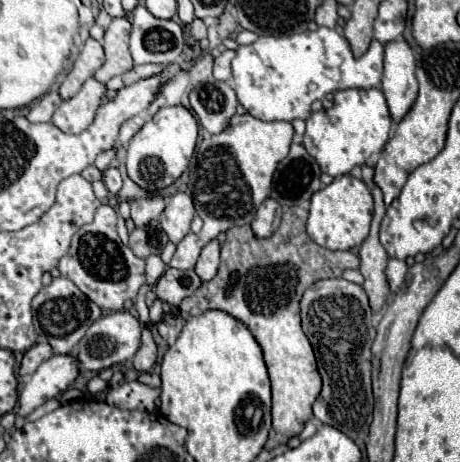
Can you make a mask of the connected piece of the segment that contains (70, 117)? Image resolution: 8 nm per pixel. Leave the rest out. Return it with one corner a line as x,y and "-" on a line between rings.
89,78
71,100
65,100
55,110
51,124
67,134
83,132
93,122
103,94
105,86
99,84
95,78

